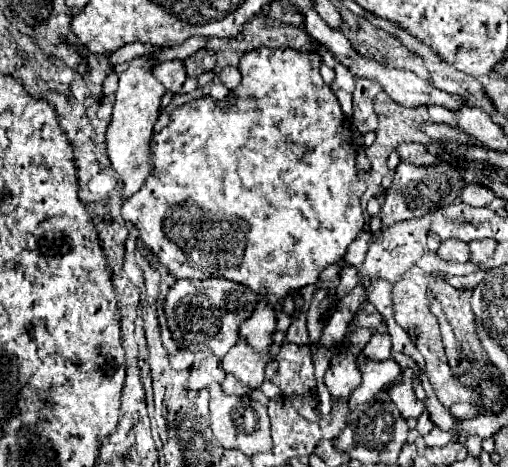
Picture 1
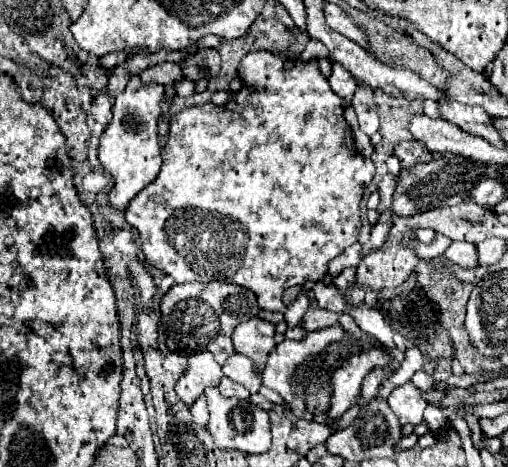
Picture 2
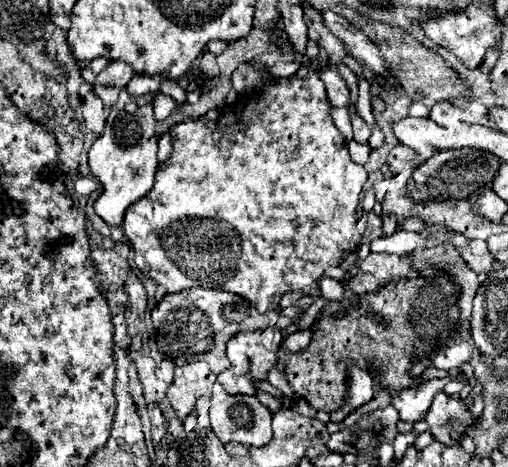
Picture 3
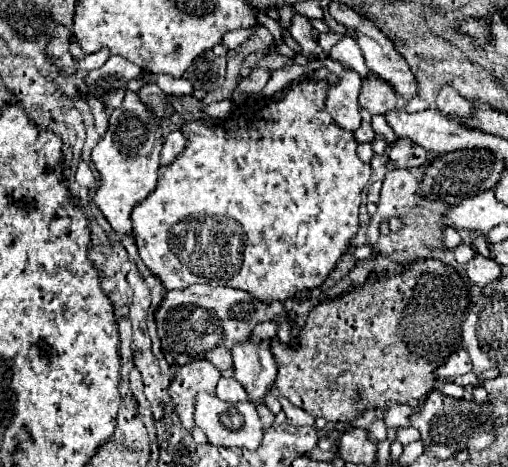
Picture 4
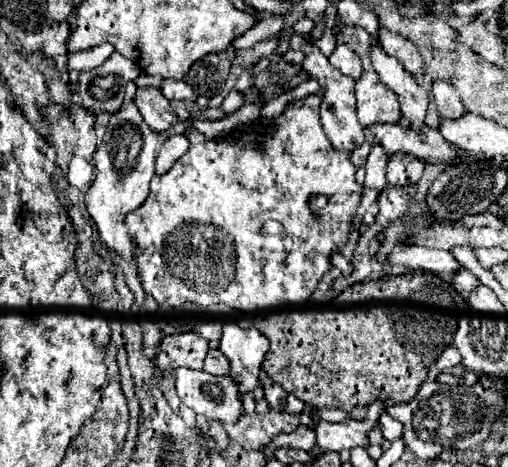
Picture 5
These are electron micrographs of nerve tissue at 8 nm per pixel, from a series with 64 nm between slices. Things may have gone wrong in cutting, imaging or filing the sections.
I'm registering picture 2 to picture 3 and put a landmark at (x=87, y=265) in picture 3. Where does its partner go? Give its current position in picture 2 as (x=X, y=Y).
(x=92, y=260)

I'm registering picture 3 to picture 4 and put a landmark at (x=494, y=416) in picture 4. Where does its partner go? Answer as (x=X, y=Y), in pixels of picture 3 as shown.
(x=499, y=411)

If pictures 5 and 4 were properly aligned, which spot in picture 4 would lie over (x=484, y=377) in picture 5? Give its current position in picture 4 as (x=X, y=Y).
(x=496, y=386)

